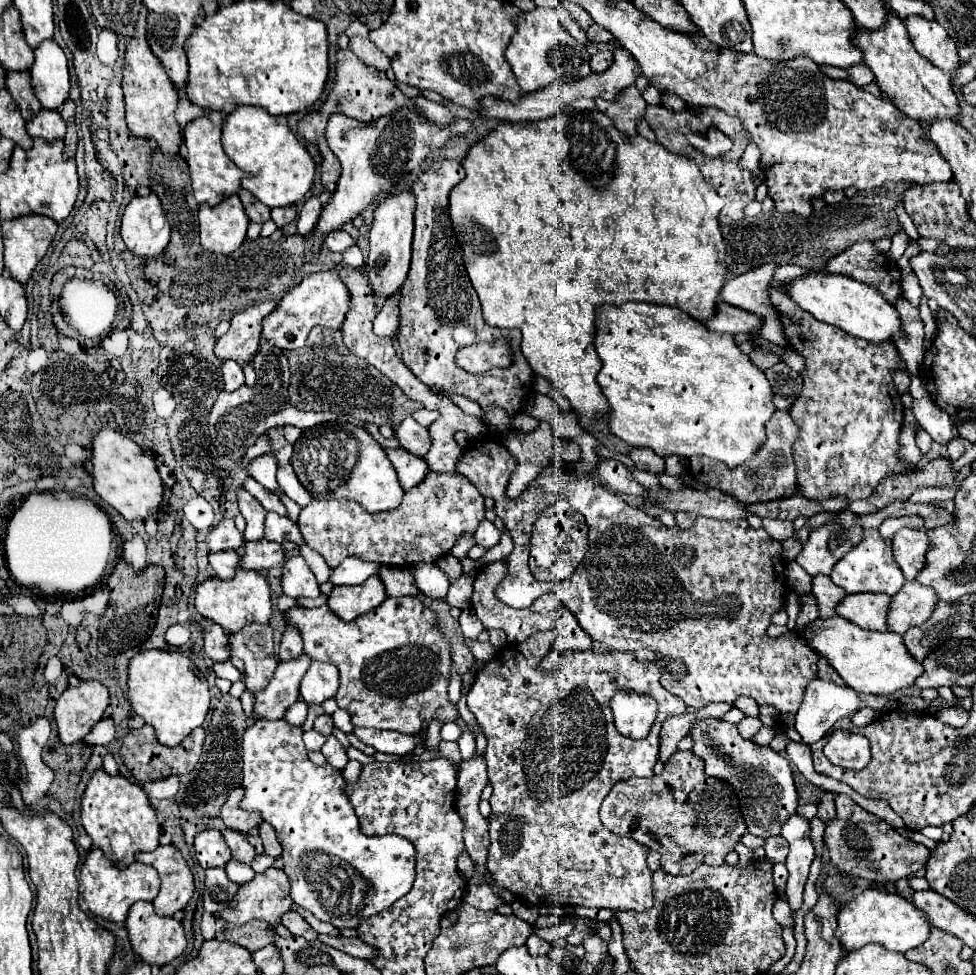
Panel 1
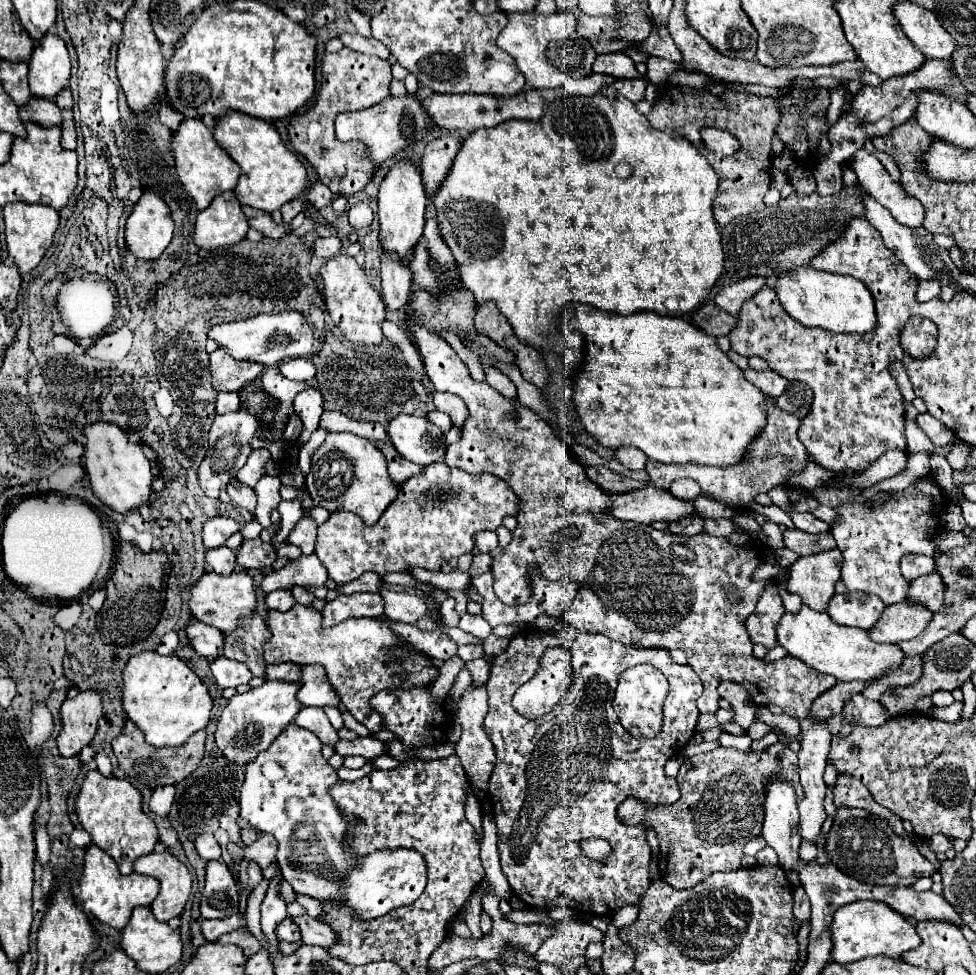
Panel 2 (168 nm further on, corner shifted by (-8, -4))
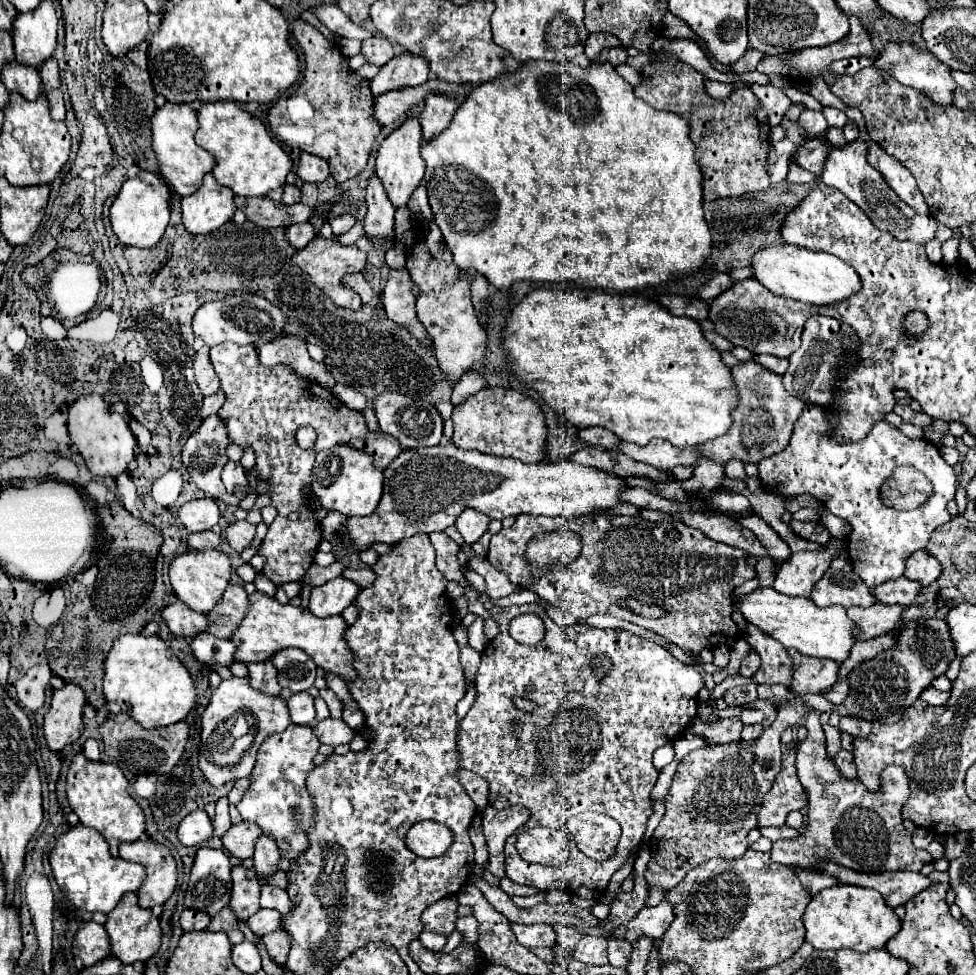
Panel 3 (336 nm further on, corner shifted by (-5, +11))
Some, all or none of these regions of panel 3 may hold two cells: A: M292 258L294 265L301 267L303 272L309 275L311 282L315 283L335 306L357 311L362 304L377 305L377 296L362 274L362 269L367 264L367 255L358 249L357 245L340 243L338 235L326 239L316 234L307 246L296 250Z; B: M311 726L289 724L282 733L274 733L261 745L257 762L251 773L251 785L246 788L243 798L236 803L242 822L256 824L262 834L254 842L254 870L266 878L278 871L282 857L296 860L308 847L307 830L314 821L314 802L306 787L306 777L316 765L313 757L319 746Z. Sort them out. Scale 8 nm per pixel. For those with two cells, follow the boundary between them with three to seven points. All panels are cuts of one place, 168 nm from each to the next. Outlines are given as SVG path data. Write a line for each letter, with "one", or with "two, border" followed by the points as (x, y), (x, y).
A: two, border (361, 272), (348, 272), (341, 279), (341, 283), (351, 289), (360, 298), (362, 303)
B: two, border (262, 832), (269, 833), (273, 837), (282, 855)

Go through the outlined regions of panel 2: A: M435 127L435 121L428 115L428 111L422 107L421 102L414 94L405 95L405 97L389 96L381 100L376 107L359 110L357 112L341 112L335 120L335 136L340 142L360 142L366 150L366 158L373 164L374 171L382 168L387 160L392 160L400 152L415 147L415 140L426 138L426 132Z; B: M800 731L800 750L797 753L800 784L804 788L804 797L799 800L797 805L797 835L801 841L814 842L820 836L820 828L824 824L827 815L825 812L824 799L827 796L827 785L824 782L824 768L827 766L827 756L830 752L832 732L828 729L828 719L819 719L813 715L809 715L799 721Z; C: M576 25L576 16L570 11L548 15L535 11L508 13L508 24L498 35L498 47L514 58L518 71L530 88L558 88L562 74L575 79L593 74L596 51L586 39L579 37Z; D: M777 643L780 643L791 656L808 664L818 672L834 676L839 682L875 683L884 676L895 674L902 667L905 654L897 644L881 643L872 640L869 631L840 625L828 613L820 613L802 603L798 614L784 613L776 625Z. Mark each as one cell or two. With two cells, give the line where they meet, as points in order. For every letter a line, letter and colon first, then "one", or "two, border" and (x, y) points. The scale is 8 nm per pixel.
A: one
B: one
C: one
D: one

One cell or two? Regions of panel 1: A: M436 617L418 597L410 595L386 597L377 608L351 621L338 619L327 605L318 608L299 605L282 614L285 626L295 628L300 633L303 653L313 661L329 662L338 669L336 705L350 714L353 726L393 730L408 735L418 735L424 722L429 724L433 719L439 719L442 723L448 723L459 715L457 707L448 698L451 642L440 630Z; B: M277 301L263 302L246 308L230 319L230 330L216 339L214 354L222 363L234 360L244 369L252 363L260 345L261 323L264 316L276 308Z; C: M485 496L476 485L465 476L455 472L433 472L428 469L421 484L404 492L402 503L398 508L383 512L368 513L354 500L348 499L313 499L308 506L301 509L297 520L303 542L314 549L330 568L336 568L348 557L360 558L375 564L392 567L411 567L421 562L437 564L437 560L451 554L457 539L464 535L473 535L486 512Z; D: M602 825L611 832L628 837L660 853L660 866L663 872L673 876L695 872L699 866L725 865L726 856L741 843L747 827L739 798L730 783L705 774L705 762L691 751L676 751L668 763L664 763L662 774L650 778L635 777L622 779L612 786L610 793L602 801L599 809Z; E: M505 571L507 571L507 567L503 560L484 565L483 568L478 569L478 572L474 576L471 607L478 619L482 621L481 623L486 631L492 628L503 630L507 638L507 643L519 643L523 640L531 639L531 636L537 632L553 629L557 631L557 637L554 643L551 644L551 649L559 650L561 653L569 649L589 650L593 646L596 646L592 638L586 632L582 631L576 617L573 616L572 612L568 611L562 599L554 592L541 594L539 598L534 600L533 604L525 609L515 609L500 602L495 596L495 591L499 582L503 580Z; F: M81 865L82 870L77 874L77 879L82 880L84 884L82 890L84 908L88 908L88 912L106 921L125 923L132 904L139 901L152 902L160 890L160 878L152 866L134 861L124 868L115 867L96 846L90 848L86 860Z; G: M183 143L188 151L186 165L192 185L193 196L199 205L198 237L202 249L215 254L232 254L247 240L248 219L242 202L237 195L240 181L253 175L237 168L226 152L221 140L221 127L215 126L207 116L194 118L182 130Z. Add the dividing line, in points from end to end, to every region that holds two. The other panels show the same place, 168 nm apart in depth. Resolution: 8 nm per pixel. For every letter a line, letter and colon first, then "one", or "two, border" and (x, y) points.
A: one
B: one
C: one
D: one
E: one
F: one
G: two, border (236, 194), (226, 195), (215, 205), (207, 203), (199, 205)

